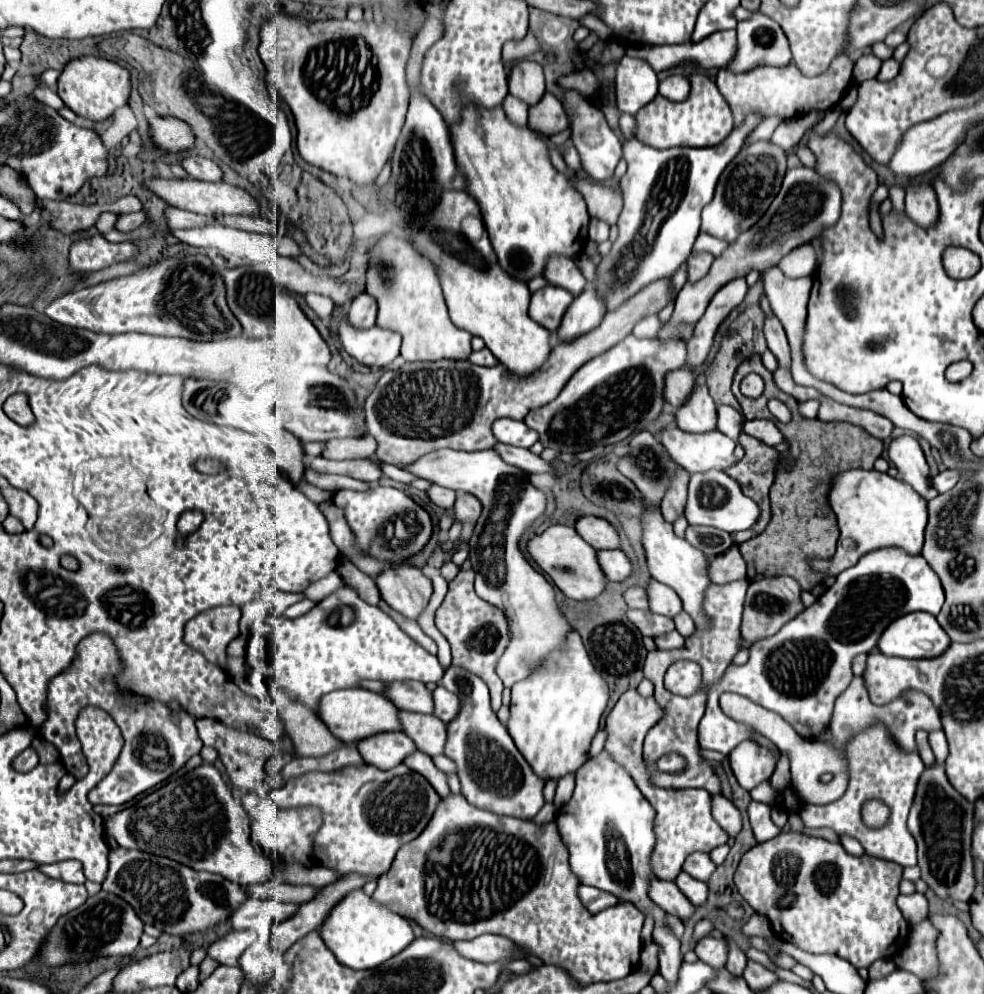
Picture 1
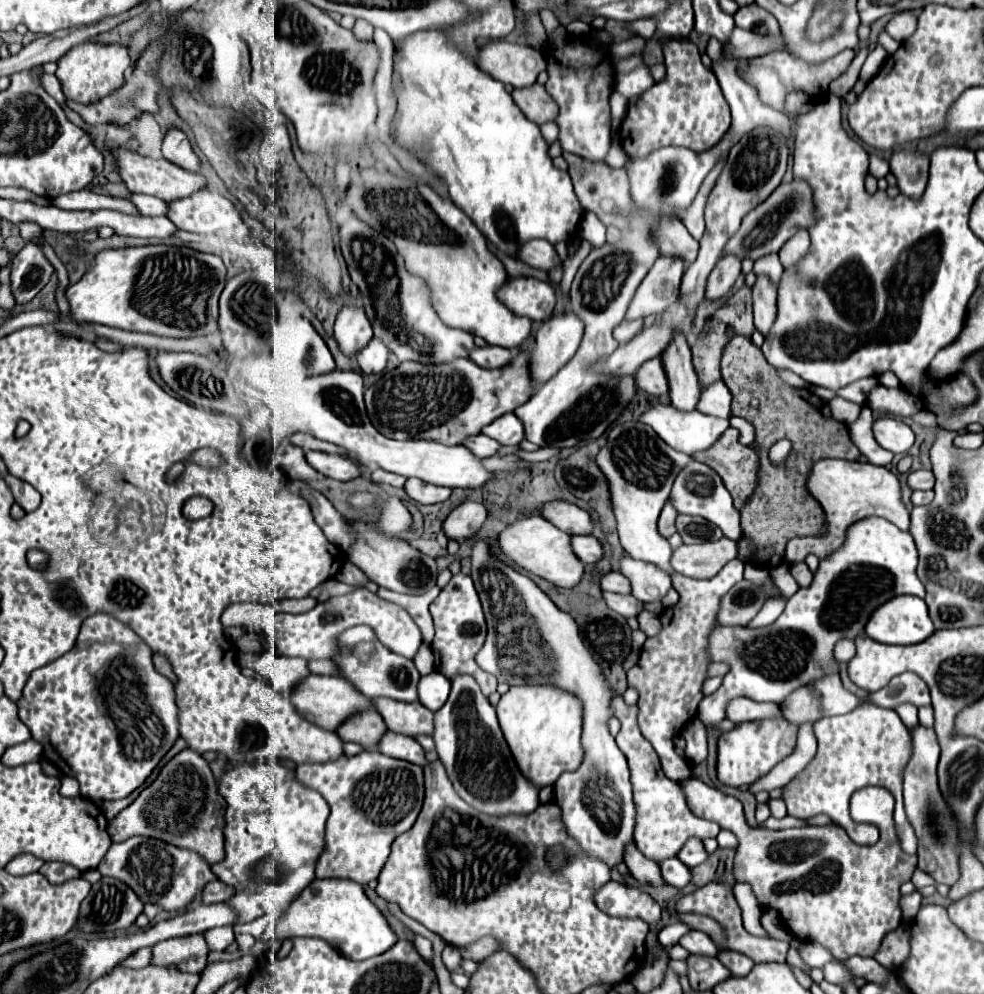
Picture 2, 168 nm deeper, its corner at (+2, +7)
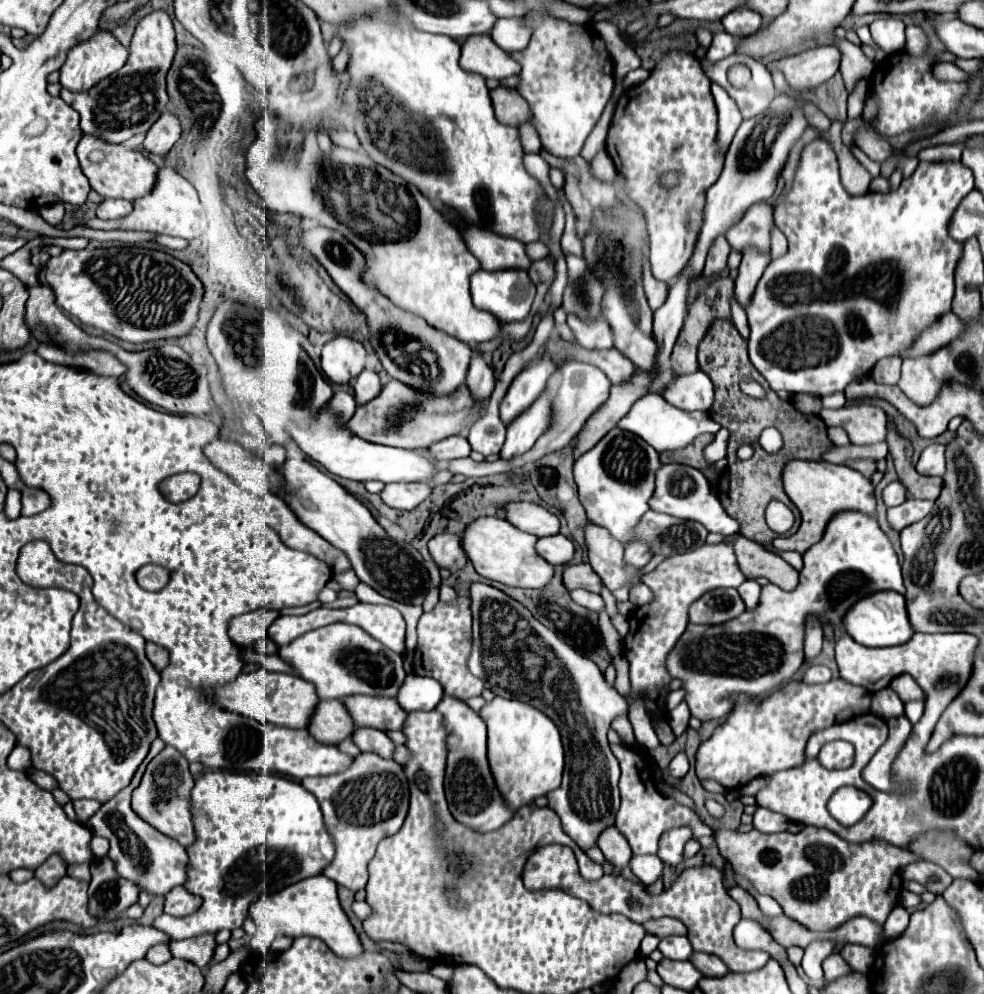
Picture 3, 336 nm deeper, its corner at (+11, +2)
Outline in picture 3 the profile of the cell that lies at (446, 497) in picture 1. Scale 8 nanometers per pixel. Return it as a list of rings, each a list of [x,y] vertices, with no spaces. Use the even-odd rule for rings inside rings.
[[[418,482],[418,484],[386,484],[380,492],[382,500],[396,508],[396,510],[412,510],[422,504],[432,494],[432,486]]]

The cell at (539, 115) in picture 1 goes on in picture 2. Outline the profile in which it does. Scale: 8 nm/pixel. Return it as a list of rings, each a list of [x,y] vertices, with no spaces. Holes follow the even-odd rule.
[[[533,85],[533,87],[523,87],[523,89],[515,89],[513,93],[513,101],[517,103],[517,107],[523,111],[523,115],[537,123],[543,125],[547,121],[555,121],[557,117],[557,103],[551,99],[551,95],[545,91],[543,85]]]

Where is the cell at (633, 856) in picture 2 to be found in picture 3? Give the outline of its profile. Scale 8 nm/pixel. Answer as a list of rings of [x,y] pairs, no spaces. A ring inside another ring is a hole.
[[[608,828],[608,832],[604,832],[604,836],[600,836],[598,848],[604,852],[606,860],[612,866],[616,866],[616,868],[630,866],[630,860],[632,860],[630,844],[624,840],[624,836],[620,836],[620,832],[616,828]]]

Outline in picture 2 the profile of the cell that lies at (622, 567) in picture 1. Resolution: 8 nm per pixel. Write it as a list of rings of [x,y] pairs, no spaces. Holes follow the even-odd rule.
[[[593,535],[571,537],[571,547],[573,547],[573,553],[577,553],[577,557],[583,563],[597,563],[601,559],[601,555],[603,555],[601,543]]]

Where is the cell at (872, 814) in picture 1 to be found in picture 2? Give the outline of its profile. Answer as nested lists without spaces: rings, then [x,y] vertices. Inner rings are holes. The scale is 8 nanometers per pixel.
[[[683,779],[681,789],[685,791],[689,809],[703,819],[719,823],[723,829],[729,829],[739,839],[739,849],[735,855],[735,879],[747,881],[753,887],[755,897],[767,909],[775,909],[785,919],[787,927],[793,935],[801,941],[815,941],[825,945],[835,959],[845,961],[853,955],[873,957],[881,939],[899,927],[901,921],[901,907],[899,907],[899,887],[907,883],[917,867],[915,855],[905,855],[901,851],[895,825],[893,811],[895,800],[893,795],[881,787],[863,787],[851,795],[849,811],[853,821],[857,823],[873,823],[881,831],[881,839],[875,845],[857,845],[853,843],[845,829],[831,823],[823,827],[797,827],[797,829],[781,829],[781,831],[761,831],[763,827],[749,827],[743,817],[743,805],[733,799],[731,795],[721,793],[715,787],[705,785],[699,779]]]

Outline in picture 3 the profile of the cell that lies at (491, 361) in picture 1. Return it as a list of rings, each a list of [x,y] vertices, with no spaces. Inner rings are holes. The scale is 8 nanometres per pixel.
[[[474,356],[470,360],[470,368],[468,368],[468,376],[466,376],[466,384],[472,390],[472,396],[476,400],[480,400],[482,404],[490,398],[494,384],[496,384],[496,374],[494,368],[490,364],[484,362],[482,356]]]

